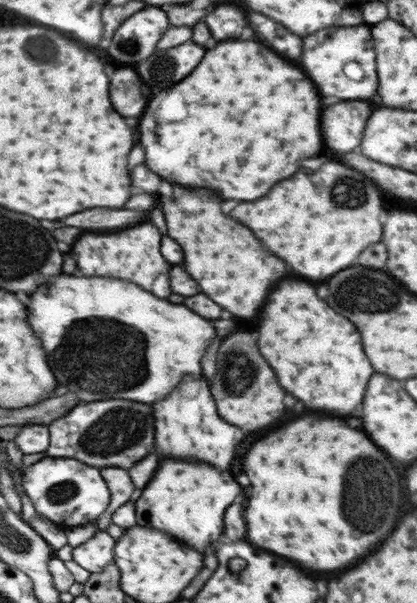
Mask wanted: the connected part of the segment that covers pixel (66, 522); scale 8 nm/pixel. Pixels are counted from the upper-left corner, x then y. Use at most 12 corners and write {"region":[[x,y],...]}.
{"region":[[46,456],[22,484],[37,513],[67,530],[98,519],[98,468]]}

